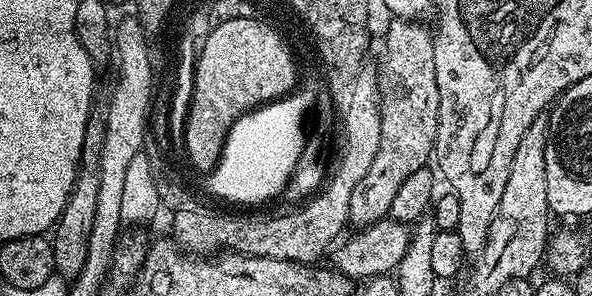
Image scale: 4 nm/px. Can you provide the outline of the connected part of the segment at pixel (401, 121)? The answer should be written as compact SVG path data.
M390 19L385 28L385 49L381 52L381 68L376 69L377 79L381 82L381 133L379 134L379 151L371 158L371 166L367 174L363 174L363 182L355 186L351 194L349 224L368 226L386 219L391 210L391 202L395 202L395 194L399 194L399 186L415 174L415 170L426 167L430 163L437 147L437 119L439 118L439 86L435 86L435 50L433 49L434 33L429 32L417 20Z

